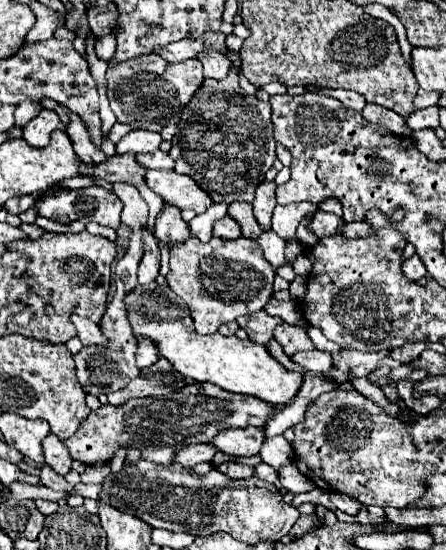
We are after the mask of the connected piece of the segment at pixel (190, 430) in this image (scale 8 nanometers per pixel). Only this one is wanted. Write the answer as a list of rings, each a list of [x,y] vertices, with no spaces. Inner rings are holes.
[[[191,383],[165,399],[145,397],[131,399],[117,407],[101,405],[87,417],[77,433],[65,441],[65,445],[69,455],[85,465],[109,461],[115,453],[113,449],[119,445],[139,447],[149,461],[169,465],[175,461],[175,453],[185,445],[207,443],[215,433],[229,427],[263,427],[269,413],[273,413],[273,405],[267,405],[257,397],[233,395],[211,383]]]

